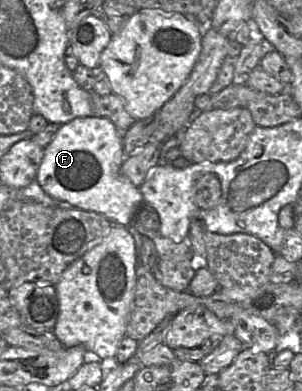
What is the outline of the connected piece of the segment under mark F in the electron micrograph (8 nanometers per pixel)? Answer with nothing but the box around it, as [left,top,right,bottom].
[35,117,144,226]

